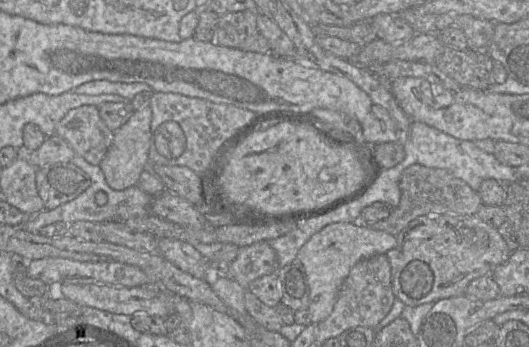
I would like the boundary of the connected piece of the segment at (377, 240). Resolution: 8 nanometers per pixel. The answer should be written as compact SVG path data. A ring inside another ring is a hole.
M362 222L333 223L315 233L299 250L297 259L302 263L310 288L312 323L318 324L332 313L341 286L352 267L362 259L386 254L395 248L395 236L380 230L371 229Z

